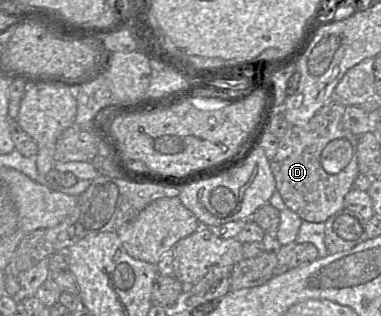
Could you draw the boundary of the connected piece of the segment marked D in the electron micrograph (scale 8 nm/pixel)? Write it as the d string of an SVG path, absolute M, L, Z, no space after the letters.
M331 100L320 108L306 123L290 126L284 136L279 139L277 152L270 161L270 168L276 183L276 190L283 202L303 221L321 223L344 208L346 194L353 188L359 175L357 147L359 136L346 130L342 124L346 110L344 103Z

